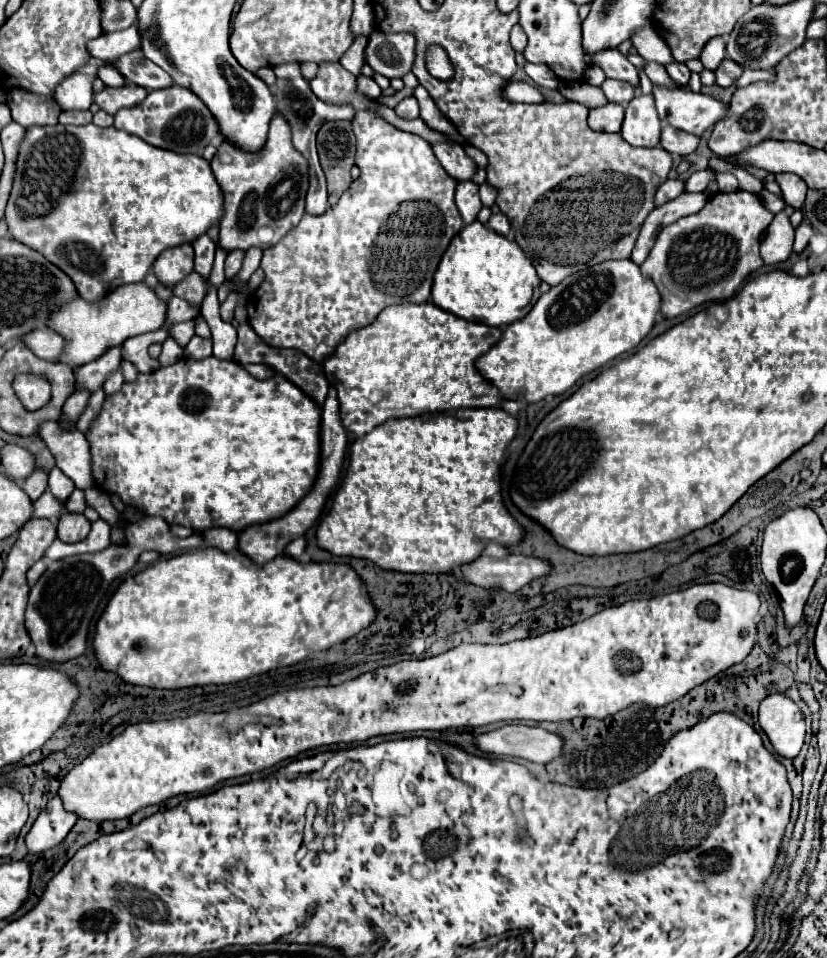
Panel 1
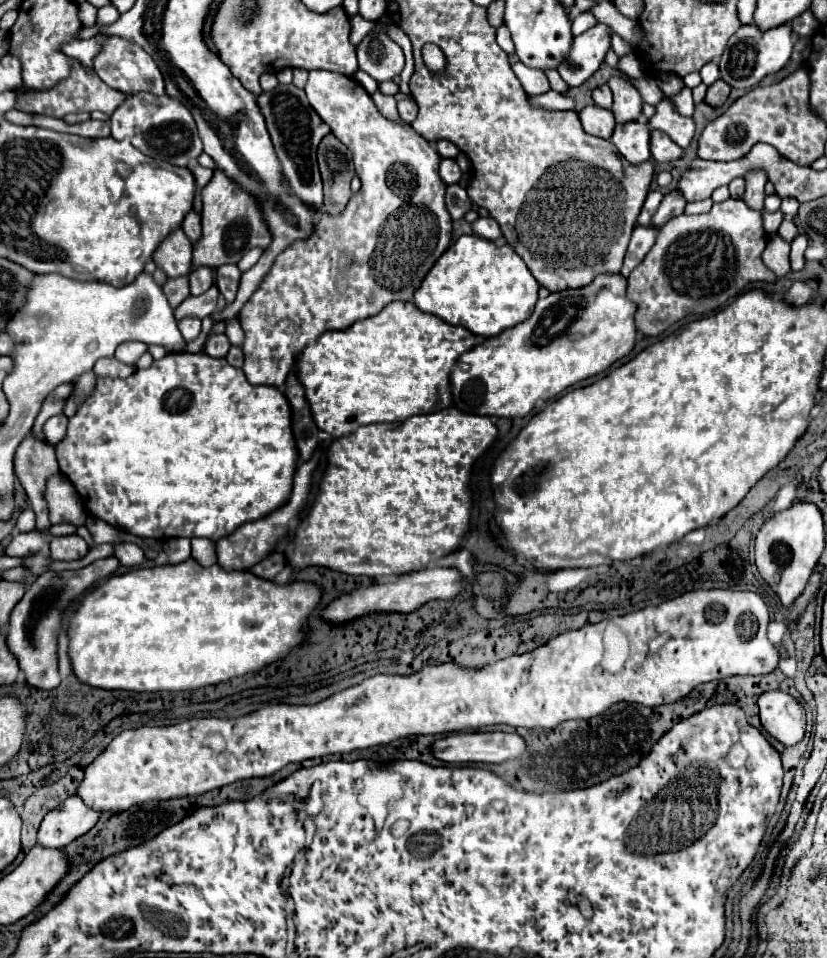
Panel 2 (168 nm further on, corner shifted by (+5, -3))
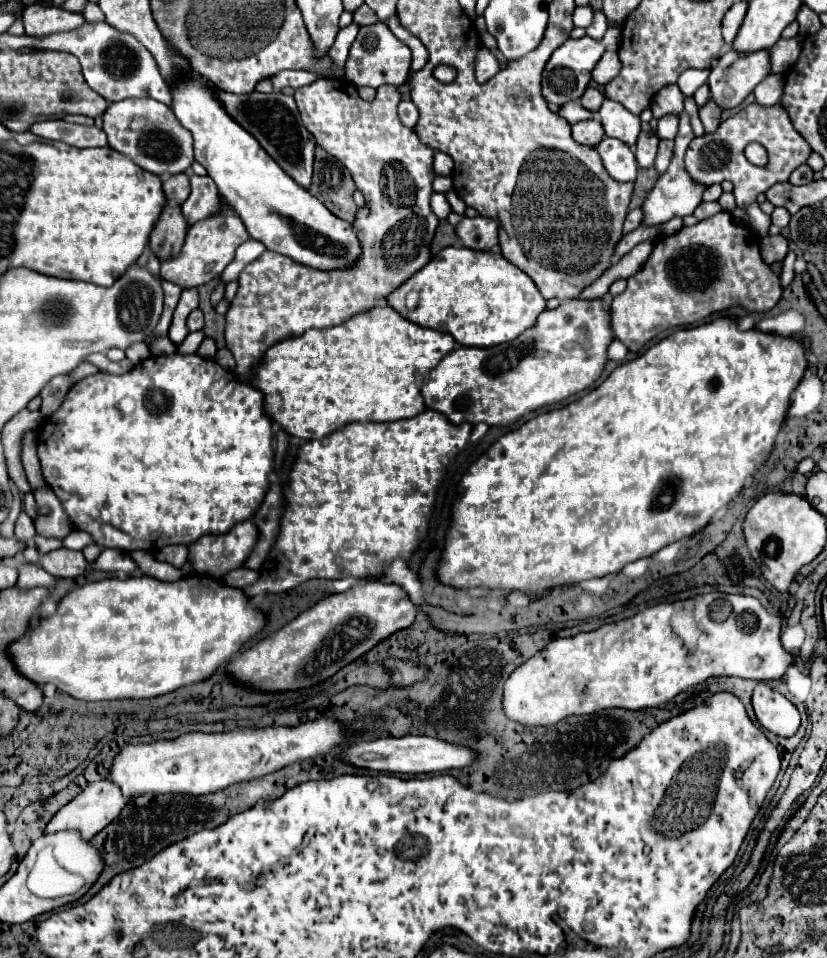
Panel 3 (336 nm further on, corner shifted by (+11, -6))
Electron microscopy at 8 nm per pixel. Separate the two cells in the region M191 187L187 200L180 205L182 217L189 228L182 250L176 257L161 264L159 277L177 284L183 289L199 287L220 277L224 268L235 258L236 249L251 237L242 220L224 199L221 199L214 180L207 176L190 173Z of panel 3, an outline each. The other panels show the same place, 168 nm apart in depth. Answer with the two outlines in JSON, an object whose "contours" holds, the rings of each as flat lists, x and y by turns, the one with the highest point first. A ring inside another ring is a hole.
{"contours":[[[190,173,189,183,191,187,187,200,180,205,182,217,188,225,207,218,209,214,215,213,221,197,214,180,207,176,196,176]],[[224,199,219,202,217,211,189,225,182,250,176,257,161,264,159,277,177,284,183,289,199,287,220,277,224,268,235,258,236,249,251,237,242,220]]]}

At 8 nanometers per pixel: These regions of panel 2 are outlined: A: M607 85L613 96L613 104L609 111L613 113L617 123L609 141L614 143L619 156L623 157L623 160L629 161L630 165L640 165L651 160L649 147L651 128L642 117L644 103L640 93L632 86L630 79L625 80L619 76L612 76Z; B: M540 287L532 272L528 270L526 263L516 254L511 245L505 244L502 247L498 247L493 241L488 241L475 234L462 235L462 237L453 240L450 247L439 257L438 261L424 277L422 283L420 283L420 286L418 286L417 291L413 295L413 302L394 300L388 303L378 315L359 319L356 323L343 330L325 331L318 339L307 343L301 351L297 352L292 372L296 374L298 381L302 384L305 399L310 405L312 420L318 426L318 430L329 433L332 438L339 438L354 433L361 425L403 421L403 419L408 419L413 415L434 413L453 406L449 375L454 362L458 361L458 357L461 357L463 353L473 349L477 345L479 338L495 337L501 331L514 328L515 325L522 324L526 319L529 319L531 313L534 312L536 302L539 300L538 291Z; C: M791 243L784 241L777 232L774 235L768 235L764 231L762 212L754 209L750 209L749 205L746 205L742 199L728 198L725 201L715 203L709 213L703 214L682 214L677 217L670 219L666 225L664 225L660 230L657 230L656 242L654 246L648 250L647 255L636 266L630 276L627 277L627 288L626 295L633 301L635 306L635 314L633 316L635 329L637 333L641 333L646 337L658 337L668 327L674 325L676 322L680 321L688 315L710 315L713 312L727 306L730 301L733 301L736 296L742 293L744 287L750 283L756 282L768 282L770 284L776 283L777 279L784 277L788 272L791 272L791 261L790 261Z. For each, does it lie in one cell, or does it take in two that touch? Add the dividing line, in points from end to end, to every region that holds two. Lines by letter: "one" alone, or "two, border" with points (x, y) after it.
A: two, border (641, 117), (628, 123), (617, 124)
B: two, border (412, 302), (424, 312), (434, 314), (450, 324), (460, 325), (479, 337)
C: two, border (769, 235), (761, 254), (761, 259), (779, 277)

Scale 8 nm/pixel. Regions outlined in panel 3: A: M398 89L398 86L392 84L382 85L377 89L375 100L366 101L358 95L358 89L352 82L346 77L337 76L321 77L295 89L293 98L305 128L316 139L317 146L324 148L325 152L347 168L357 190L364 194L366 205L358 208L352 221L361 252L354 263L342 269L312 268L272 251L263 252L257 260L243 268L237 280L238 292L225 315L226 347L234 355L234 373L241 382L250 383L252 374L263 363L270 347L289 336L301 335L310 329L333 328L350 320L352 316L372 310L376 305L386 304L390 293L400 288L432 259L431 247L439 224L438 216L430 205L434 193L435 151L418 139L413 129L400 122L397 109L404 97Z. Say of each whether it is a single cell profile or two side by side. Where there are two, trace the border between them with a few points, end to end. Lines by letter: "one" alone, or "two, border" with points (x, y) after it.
A: one

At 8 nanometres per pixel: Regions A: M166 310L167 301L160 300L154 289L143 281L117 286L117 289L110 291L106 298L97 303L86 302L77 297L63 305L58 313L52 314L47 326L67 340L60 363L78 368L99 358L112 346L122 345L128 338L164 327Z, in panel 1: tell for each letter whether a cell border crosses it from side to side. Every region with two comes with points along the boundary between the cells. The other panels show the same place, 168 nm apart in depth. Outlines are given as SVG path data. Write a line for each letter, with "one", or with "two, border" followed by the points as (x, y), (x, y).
A: one

